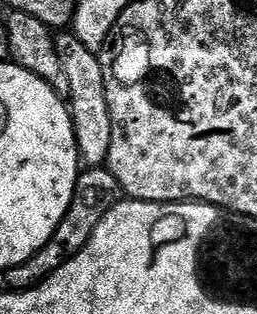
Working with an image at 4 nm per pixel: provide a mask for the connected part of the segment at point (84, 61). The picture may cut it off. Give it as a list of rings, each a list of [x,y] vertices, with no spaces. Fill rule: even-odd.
[[[71,33],[58,34],[56,40],[59,65],[63,65],[63,73],[69,86],[67,106],[69,116],[73,119],[75,141],[81,162],[86,168],[104,167],[108,164],[111,149],[111,113],[107,109],[101,60]]]

